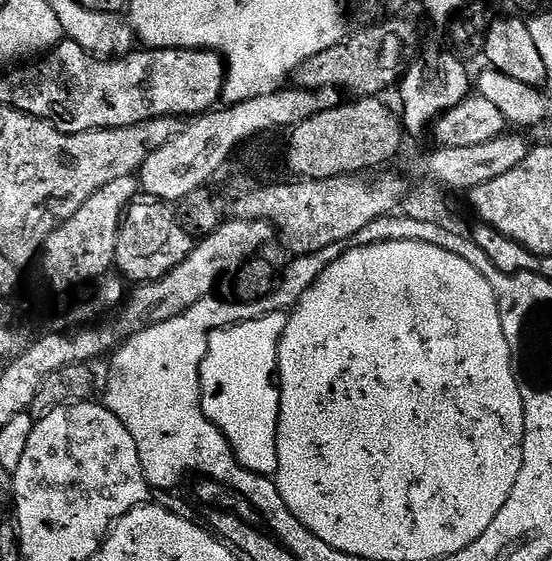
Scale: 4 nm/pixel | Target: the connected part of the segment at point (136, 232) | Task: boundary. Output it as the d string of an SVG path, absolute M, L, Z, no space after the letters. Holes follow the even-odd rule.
M145 200L131 204L130 208L123 213L122 226L118 228L114 263L117 272L130 283L160 279L177 265L184 263L192 248L191 234L187 233L181 224L174 223L170 229L170 220L175 220L176 217L175 206L169 201ZM146 221L154 221L150 229L146 229Z

